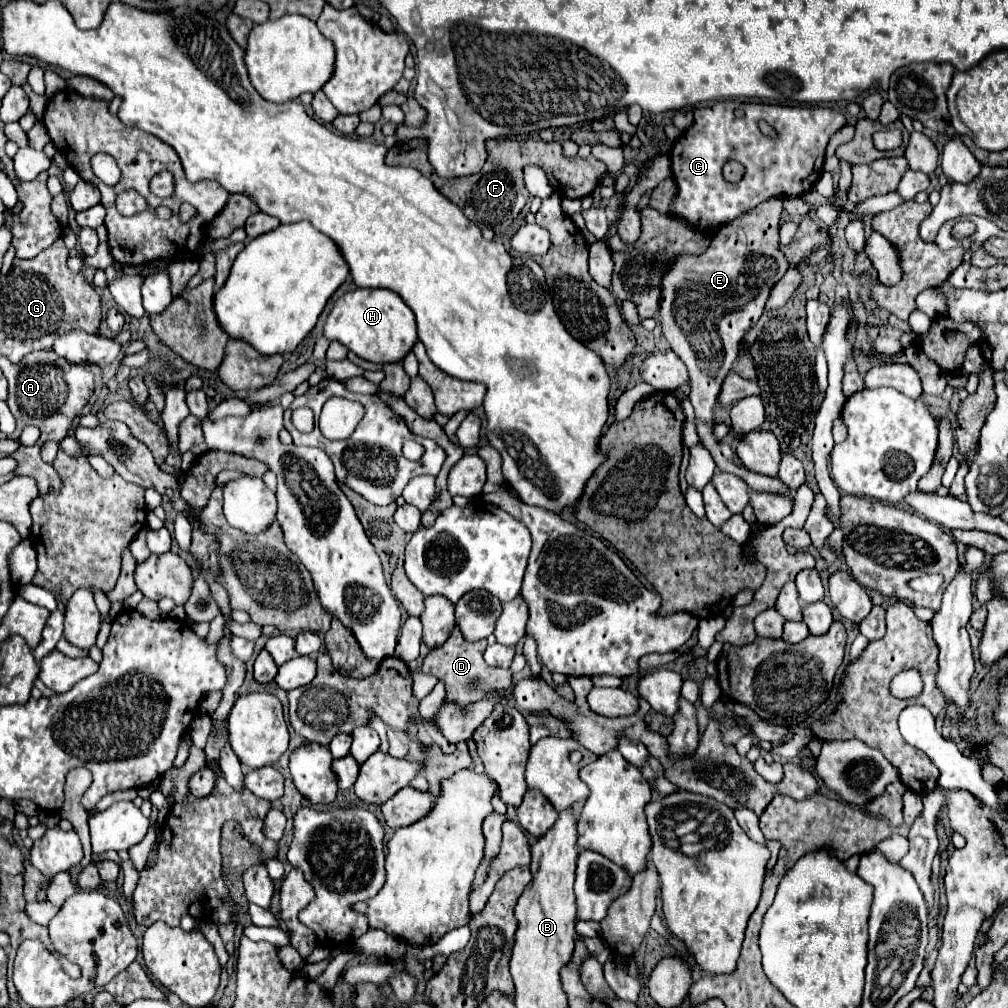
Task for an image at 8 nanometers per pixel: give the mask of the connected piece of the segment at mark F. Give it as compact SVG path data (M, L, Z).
M501 138L501 140L489 140L487 150L489 150L489 158L477 176L455 178L455 180L445 180L445 182L427 164L429 162L427 160L427 144L423 140L397 142L393 148L389 148L385 162L389 166L419 168L433 180L435 188L443 196L457 202L457 206L463 210L463 214L469 220L473 220L479 228L493 228L495 232L497 230L503 232L519 216L521 208L525 206L525 202L529 198L529 192L523 184L523 166L525 164L541 166L547 172L553 190L567 198L585 198L585 196L593 194L593 190L599 184L599 176L603 176L607 172L605 164L595 160L593 156L565 158L561 154L559 142L543 142L543 140L533 140L533 138L525 138L525 140L523 138Z

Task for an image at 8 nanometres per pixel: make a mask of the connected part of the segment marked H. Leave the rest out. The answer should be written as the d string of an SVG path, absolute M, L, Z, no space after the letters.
M357 288L353 292L343 294L323 328L323 334L329 342L337 340L343 346L347 346L351 352L361 356L369 362L399 362L403 360L413 344L417 342L417 324L411 308L401 300L399 294L391 290L369 290L369 288Z

